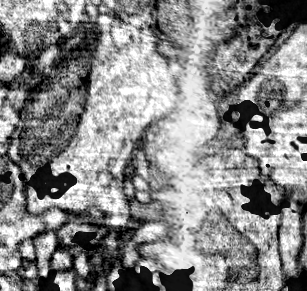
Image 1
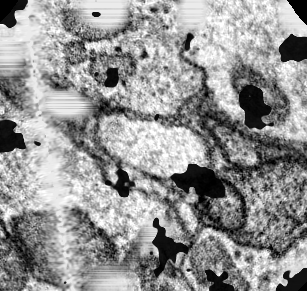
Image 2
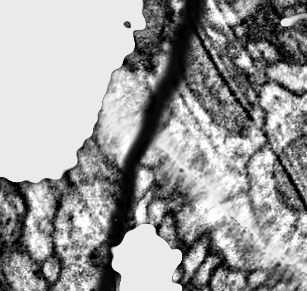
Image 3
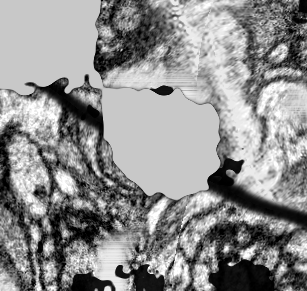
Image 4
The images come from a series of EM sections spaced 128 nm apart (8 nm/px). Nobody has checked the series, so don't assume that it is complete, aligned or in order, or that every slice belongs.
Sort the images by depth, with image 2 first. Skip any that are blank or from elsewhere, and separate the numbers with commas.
2, 1, 3, 4

